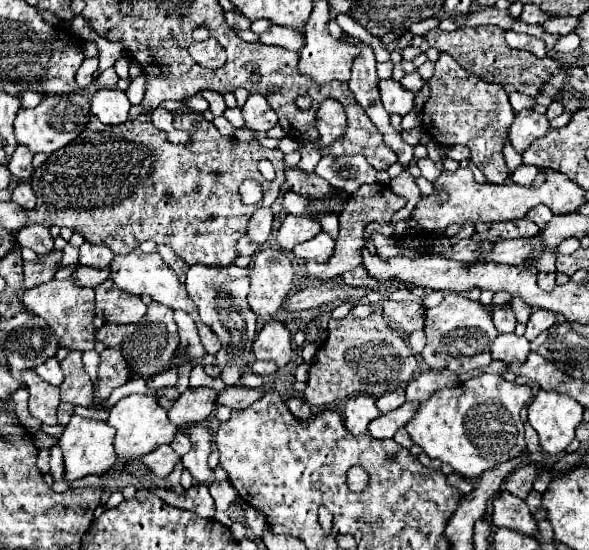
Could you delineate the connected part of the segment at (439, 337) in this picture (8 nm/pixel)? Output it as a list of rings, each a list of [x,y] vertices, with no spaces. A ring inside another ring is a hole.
[[[447,295],[437,307],[425,313],[425,335],[427,345],[421,353],[423,361],[431,369],[449,369],[461,375],[491,363],[491,343],[499,333],[493,327],[491,313],[485,311],[481,303],[461,295]]]

